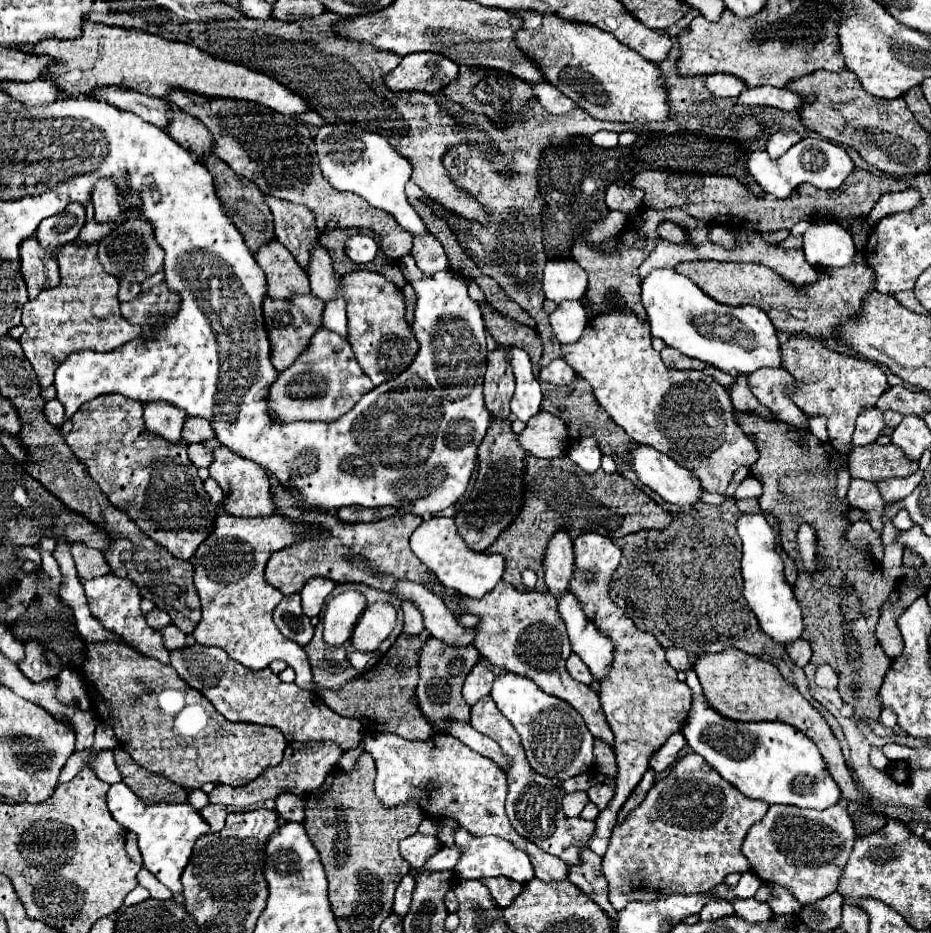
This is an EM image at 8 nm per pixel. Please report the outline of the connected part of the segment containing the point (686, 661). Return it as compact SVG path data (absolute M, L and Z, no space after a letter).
M673 647L673 649L665 649L667 651L667 661L675 671L689 671L693 669L693 657L689 657L687 651Z

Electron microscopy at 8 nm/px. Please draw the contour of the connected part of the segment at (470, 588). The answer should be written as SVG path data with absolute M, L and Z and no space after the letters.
M425 515L423 525L419 525L419 534L412 534L409 540L411 551L439 577L439 581L465 597L483 597L499 581L505 567L505 561L499 555L485 555L471 551L457 533L454 518Z

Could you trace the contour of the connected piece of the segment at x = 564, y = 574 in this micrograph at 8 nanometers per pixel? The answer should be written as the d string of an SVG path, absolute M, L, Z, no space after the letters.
M561 529L553 535L545 553L545 583L555 597L563 597L565 593L569 593L573 569L573 545L567 531Z

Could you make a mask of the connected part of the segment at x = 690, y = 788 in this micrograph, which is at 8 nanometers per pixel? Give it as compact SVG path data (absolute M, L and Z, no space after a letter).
M683 755L671 773L651 787L645 801L612 831L607 853L603 857L603 875L609 881L611 905L615 911L623 911L623 907L631 901L651 903L663 895L703 893L723 883L729 873L749 871L751 863L741 853L741 845L751 825L763 819L767 809L767 803L751 801L735 791L735 787L723 781L723 777L711 769L701 755Z

